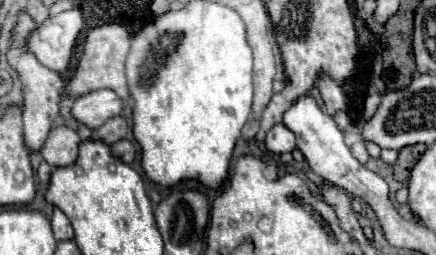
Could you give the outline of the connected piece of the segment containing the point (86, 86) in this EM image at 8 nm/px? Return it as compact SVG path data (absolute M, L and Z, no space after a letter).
M106 23L106 25L94 27L86 37L84 53L78 61L74 77L68 81L68 87L64 87L62 97L64 99L66 97L80 97L80 95L92 93L96 89L112 89L112 91L116 91L116 95L120 95L120 99L124 103L120 117L130 119L132 117L132 99L128 95L126 73L124 73L124 61L126 61L128 51L130 51L130 31L124 25Z

